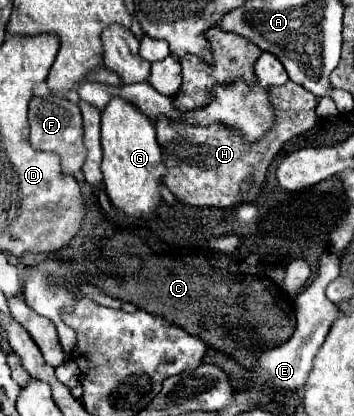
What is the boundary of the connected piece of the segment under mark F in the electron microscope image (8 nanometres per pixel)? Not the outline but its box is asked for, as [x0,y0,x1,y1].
[30,96,86,174]

